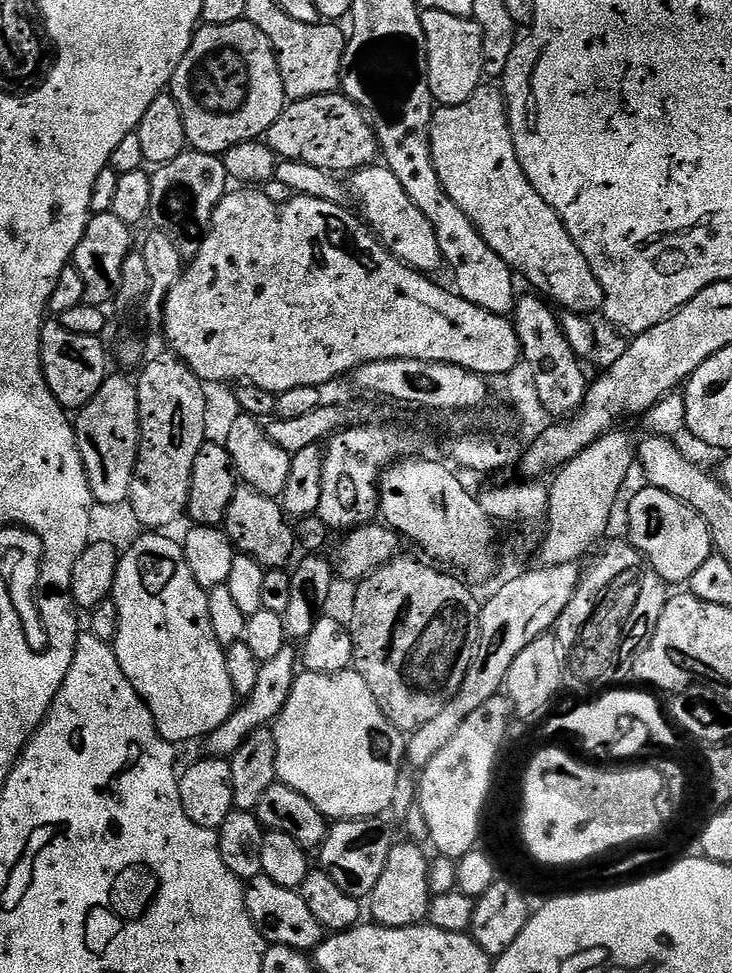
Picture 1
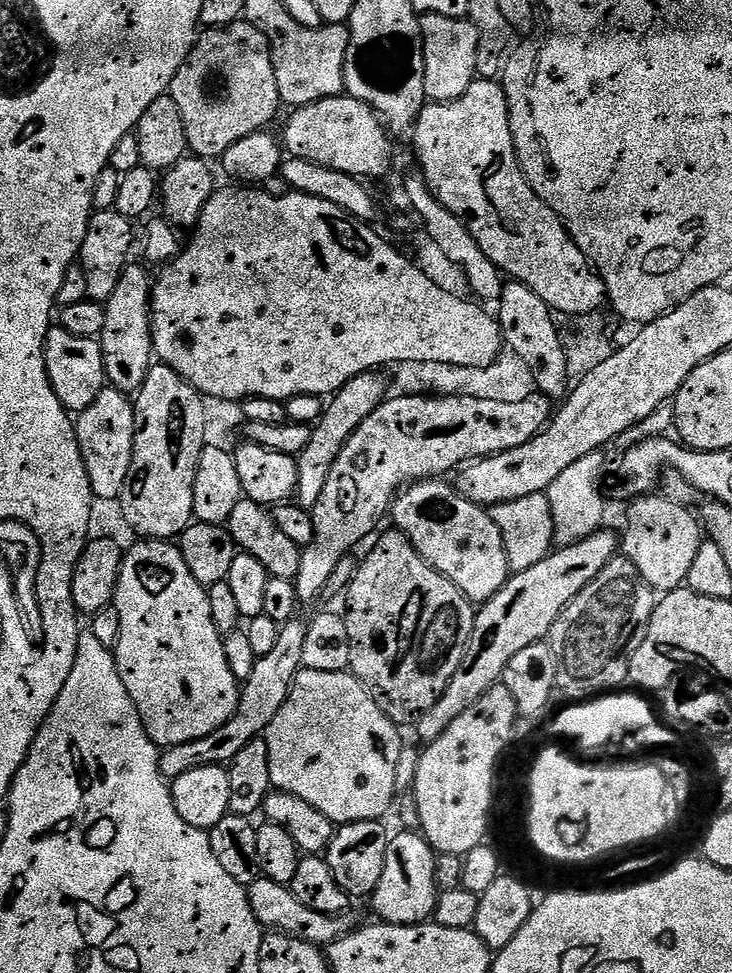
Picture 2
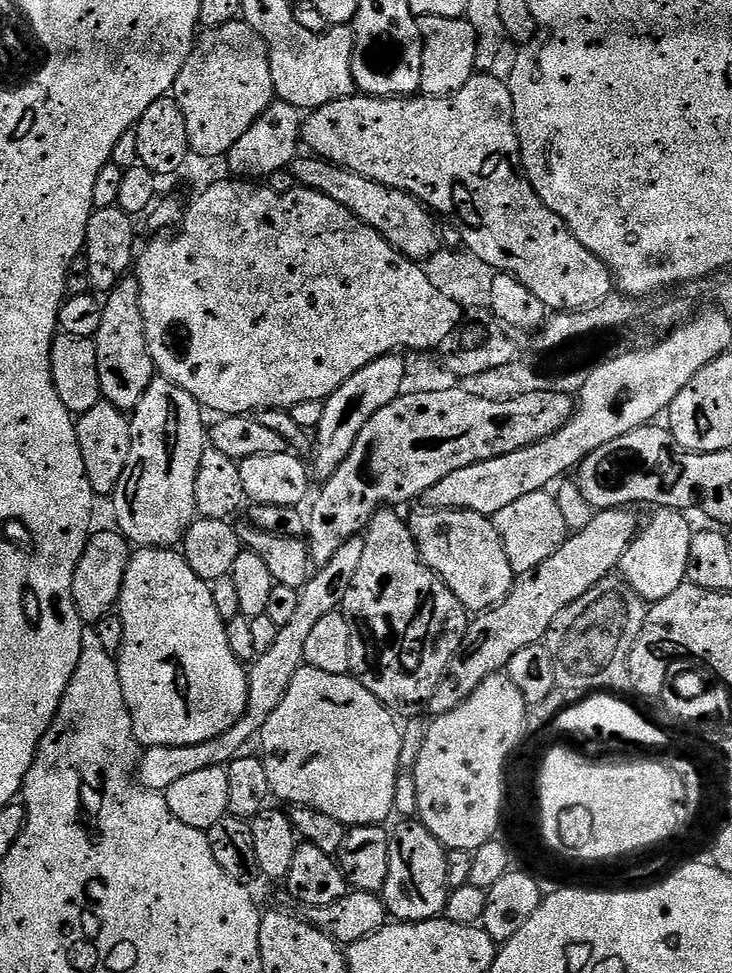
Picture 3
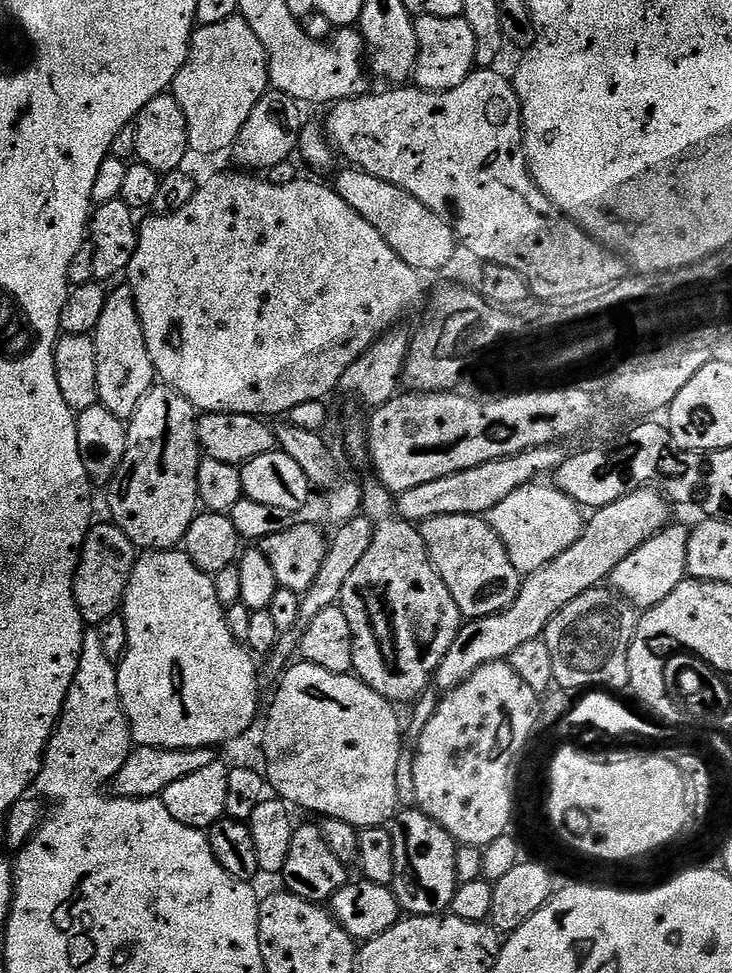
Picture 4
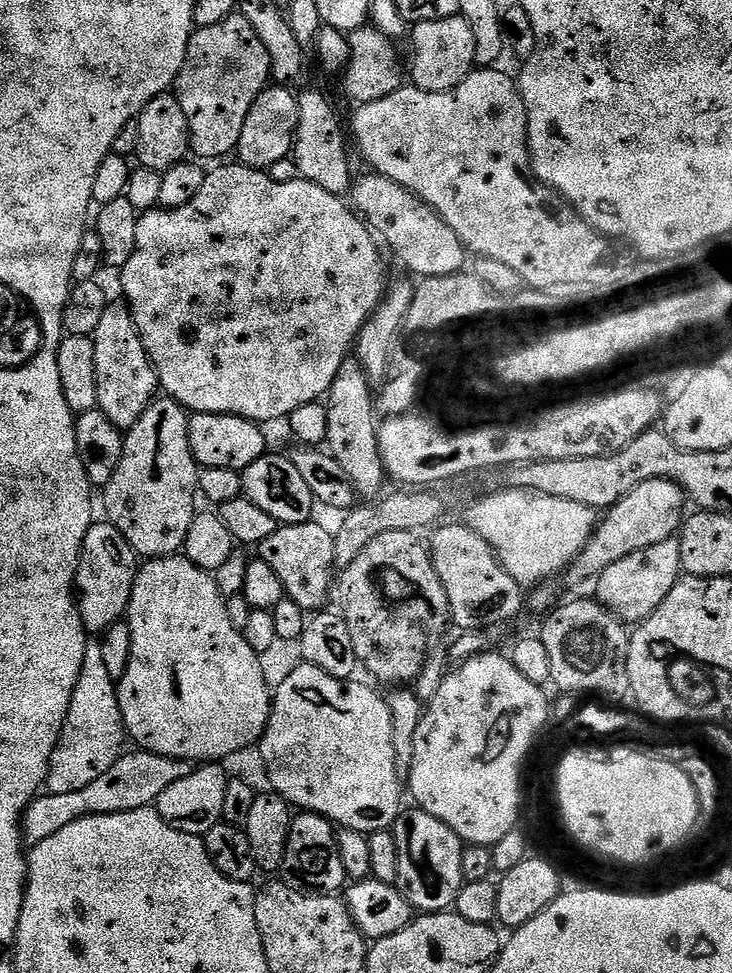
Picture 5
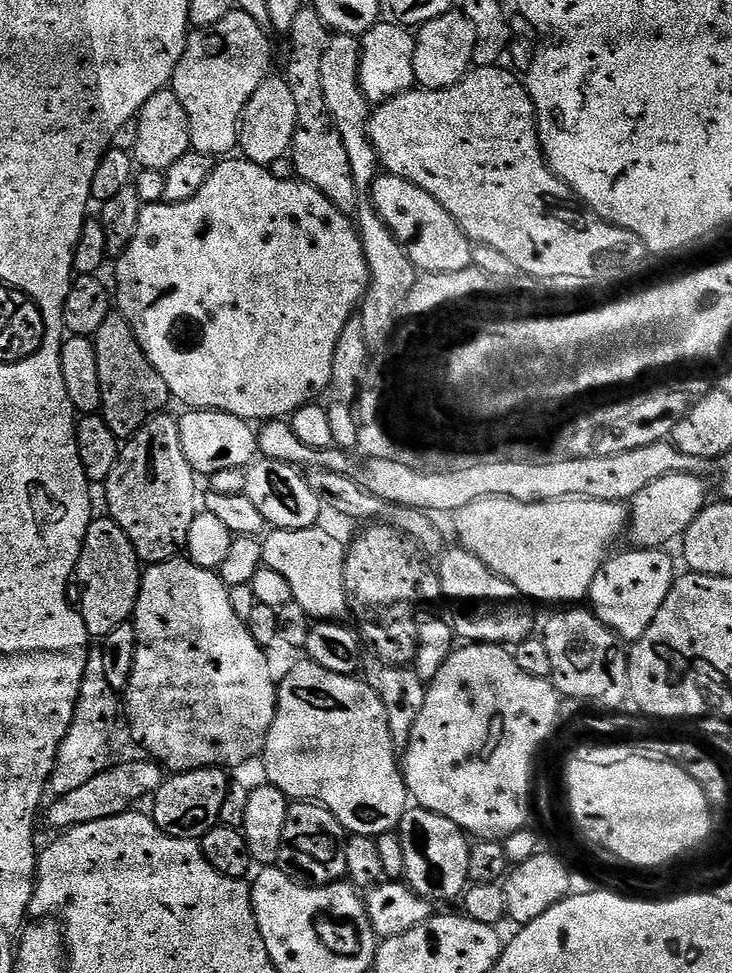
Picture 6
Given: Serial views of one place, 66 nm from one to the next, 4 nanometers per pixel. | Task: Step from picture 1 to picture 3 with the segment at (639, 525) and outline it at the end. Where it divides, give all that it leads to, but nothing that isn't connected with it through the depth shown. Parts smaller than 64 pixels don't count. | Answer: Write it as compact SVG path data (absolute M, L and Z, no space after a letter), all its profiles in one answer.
M662 508L653 511L648 525L641 527L636 537L629 544L626 554L618 565L618 572L627 580L640 597L646 602L655 602L674 594L678 586L688 579L688 563L690 562L690 544L694 535L694 527L687 520L683 511L674 508Z

